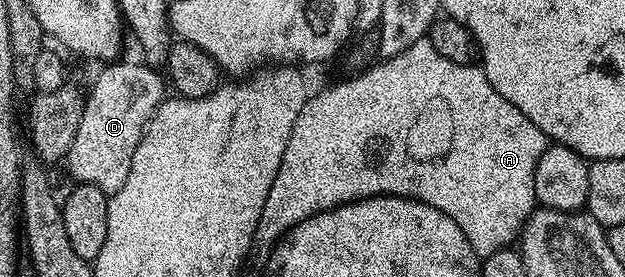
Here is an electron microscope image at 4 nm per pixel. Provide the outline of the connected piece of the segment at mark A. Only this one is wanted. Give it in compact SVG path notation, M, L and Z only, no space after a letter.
M427 38L420 39L410 49L398 53L393 59L384 59L361 71L355 77L348 77L345 83L336 83L329 91L321 95L313 94L308 104L298 113L298 121L294 121L294 129L290 133L290 141L286 141L286 153L282 153L282 165L278 165L278 177L274 177L274 185L270 185L270 194L266 197L266 205L262 205L262 217L258 217L258 229L254 240L255 250L263 253L271 252L273 246L280 242L288 234L294 225L306 221L323 211L329 211L335 207L341 207L347 203L356 203L359 199L373 199L379 195L397 195L403 199L417 199L420 203L430 205L458 225L462 233L466 233L466 241L474 249L474 253L481 257L487 257L499 251L511 248L517 242L518 236L524 230L524 222L530 218L534 208L537 206L535 195L534 177L535 169L538 166L539 158L550 146L548 136L530 121L502 93L490 85L483 66L454 65L454 61L446 61L438 49L428 42Z

